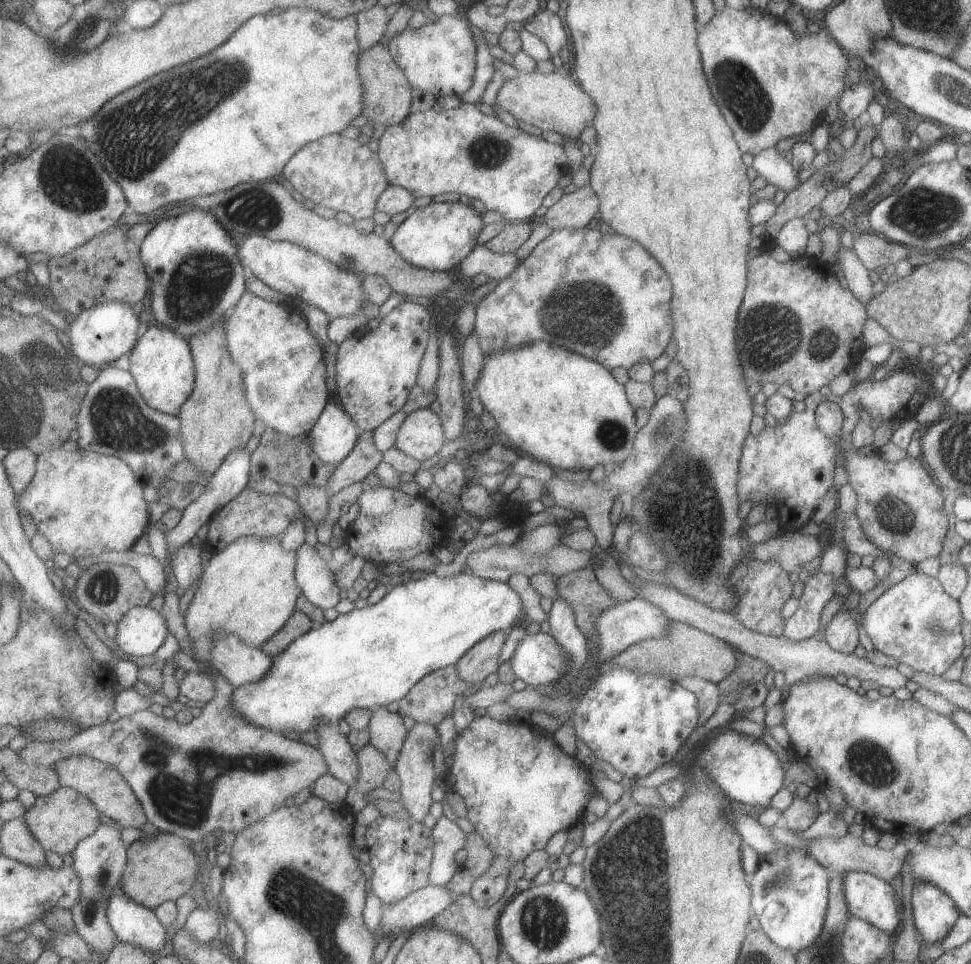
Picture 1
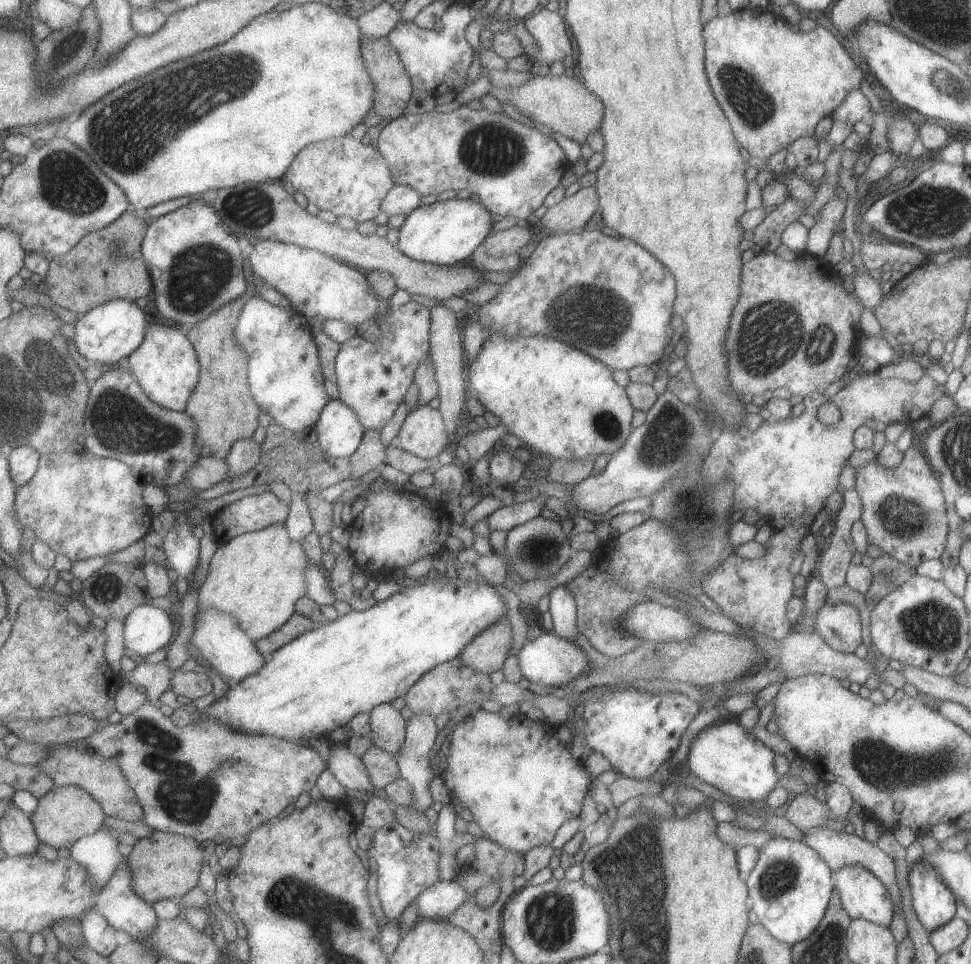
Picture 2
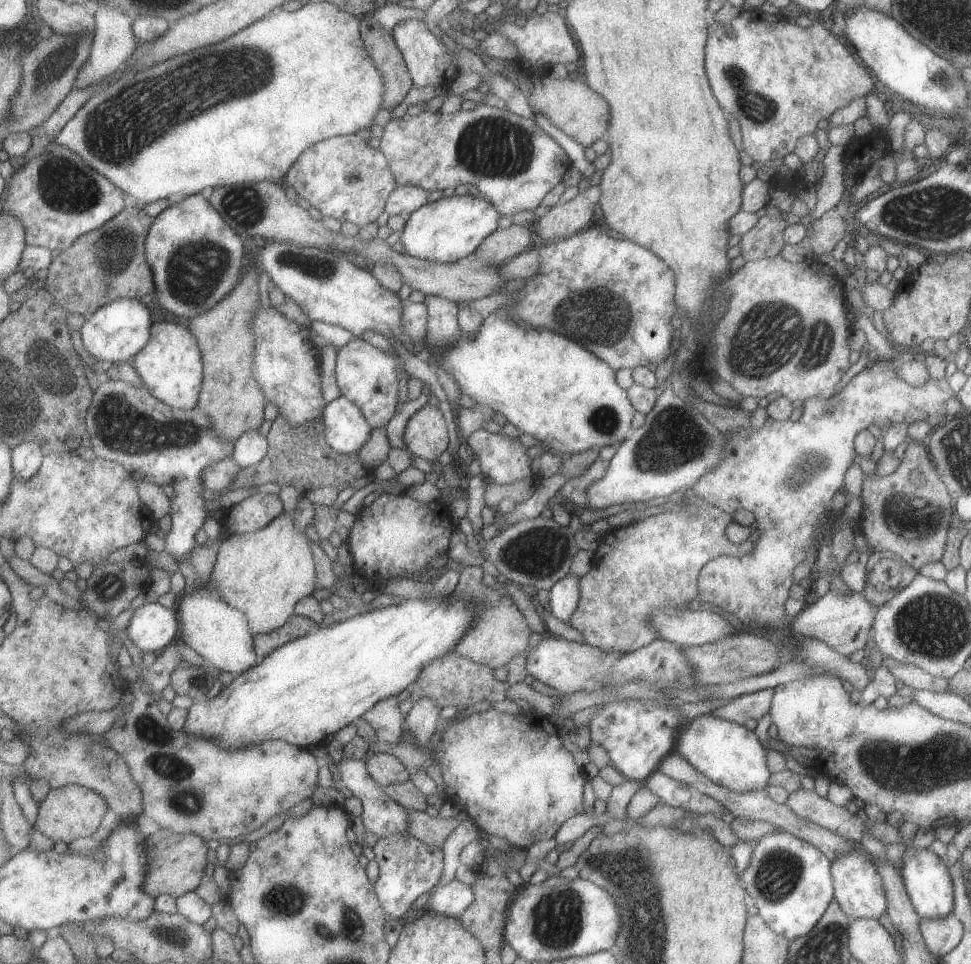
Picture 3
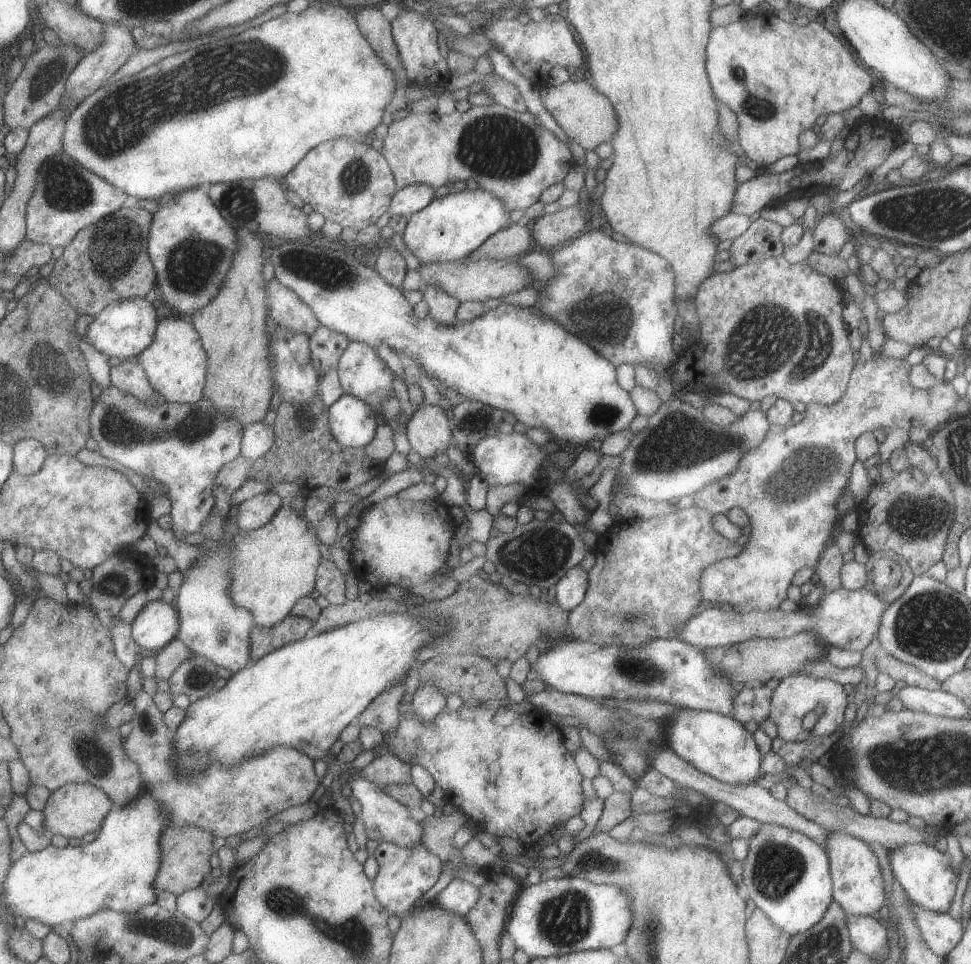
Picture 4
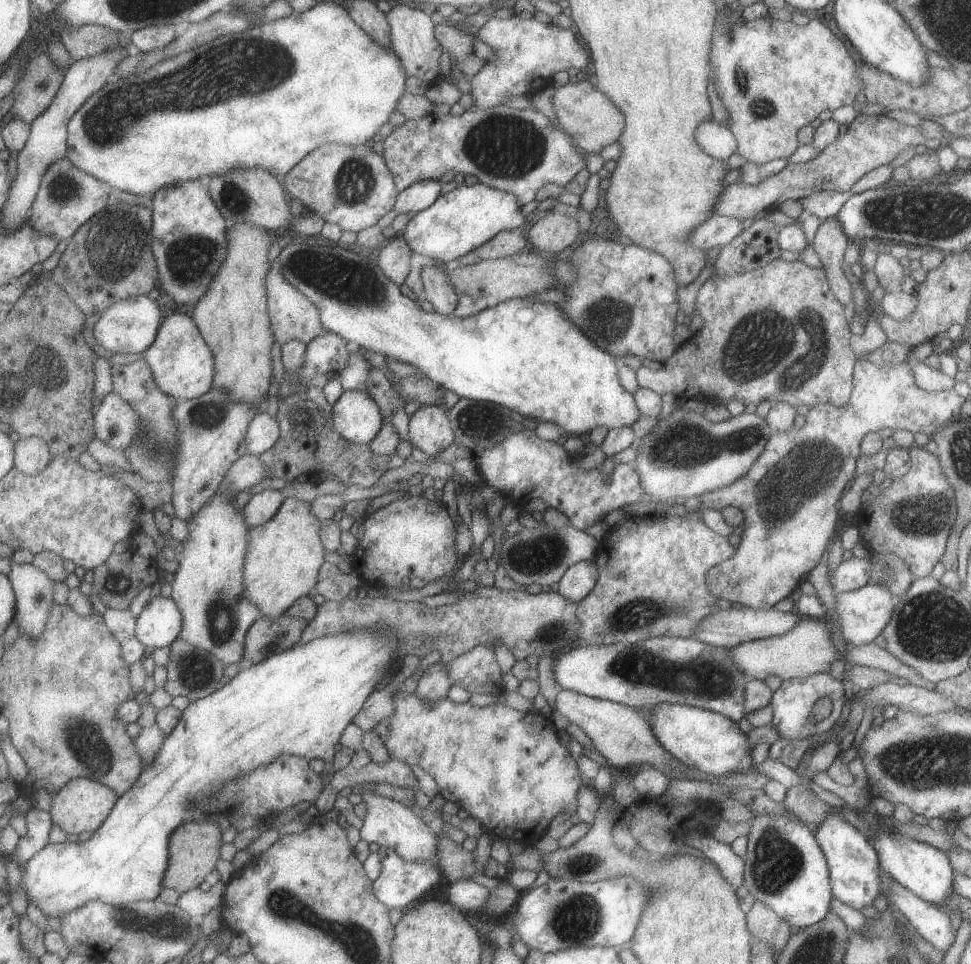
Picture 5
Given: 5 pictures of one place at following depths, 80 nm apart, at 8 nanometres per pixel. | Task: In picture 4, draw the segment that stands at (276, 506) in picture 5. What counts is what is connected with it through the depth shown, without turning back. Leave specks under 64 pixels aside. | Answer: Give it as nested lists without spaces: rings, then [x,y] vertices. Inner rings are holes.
[[[273,492],[257,494],[239,504],[235,523],[239,531],[253,531],[272,520],[284,505],[284,500]]]

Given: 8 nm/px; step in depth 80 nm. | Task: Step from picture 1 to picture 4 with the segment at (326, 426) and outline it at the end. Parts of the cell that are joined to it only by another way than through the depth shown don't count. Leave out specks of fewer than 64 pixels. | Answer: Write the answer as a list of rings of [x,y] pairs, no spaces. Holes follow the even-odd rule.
[[[343,394],[327,408],[329,434],[343,448],[364,448],[378,426],[371,408],[355,396]]]

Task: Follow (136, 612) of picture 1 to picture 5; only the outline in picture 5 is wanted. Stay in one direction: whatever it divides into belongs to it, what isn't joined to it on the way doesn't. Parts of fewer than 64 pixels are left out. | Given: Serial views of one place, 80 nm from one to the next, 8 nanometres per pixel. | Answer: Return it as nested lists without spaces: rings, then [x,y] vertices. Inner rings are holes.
[[[156,597],[145,609],[138,611],[137,618],[136,636],[148,652],[171,648],[183,631],[183,614],[172,598]]]

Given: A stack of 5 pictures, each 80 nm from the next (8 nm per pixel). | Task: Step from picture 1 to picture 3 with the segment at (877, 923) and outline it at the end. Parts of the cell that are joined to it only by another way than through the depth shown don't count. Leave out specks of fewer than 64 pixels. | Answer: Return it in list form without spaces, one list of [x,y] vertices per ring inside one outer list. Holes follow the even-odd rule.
[[[851,850],[830,862],[830,874],[833,884],[833,897],[837,900],[843,914],[850,920],[873,919],[878,920],[886,910],[886,895],[877,868],[869,860],[867,854],[859,850]]]

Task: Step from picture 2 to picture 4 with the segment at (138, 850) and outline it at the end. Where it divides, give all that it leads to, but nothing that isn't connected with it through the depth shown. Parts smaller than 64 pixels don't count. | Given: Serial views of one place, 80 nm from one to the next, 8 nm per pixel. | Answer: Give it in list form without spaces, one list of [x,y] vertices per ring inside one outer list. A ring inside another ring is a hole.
[[[173,824],[167,826],[161,836],[163,862],[155,880],[157,892],[168,891],[179,896],[186,891],[202,888],[205,876],[211,872],[211,856],[217,850],[218,841],[209,830],[203,828]]]

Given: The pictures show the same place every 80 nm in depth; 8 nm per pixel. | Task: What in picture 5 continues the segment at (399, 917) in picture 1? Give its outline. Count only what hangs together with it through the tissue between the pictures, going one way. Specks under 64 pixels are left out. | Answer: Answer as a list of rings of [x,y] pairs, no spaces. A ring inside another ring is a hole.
[[[463,878],[453,884],[446,884],[443,890],[447,892],[447,895],[445,893],[440,896],[464,914],[476,914],[481,904],[485,904],[489,894],[489,889],[483,888],[478,882]]]

